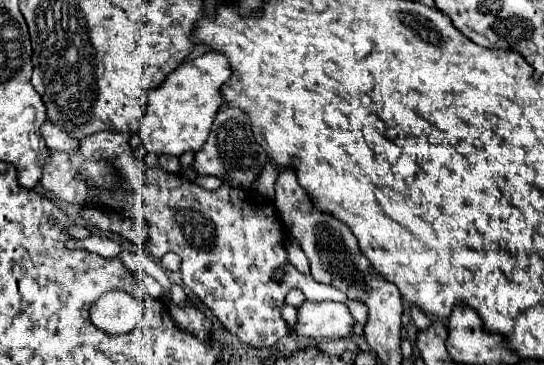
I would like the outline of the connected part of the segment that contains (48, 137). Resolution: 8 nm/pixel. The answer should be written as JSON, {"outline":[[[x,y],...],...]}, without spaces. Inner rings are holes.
{"outline":[[[46,121],[46,123],[42,125],[40,133],[42,133],[42,137],[44,137],[48,149],[66,151],[66,153],[68,153],[68,151],[70,151],[70,153],[78,151],[78,141],[74,141],[72,137],[68,137],[60,127],[56,127],[56,125],[50,123],[50,121]]]}

